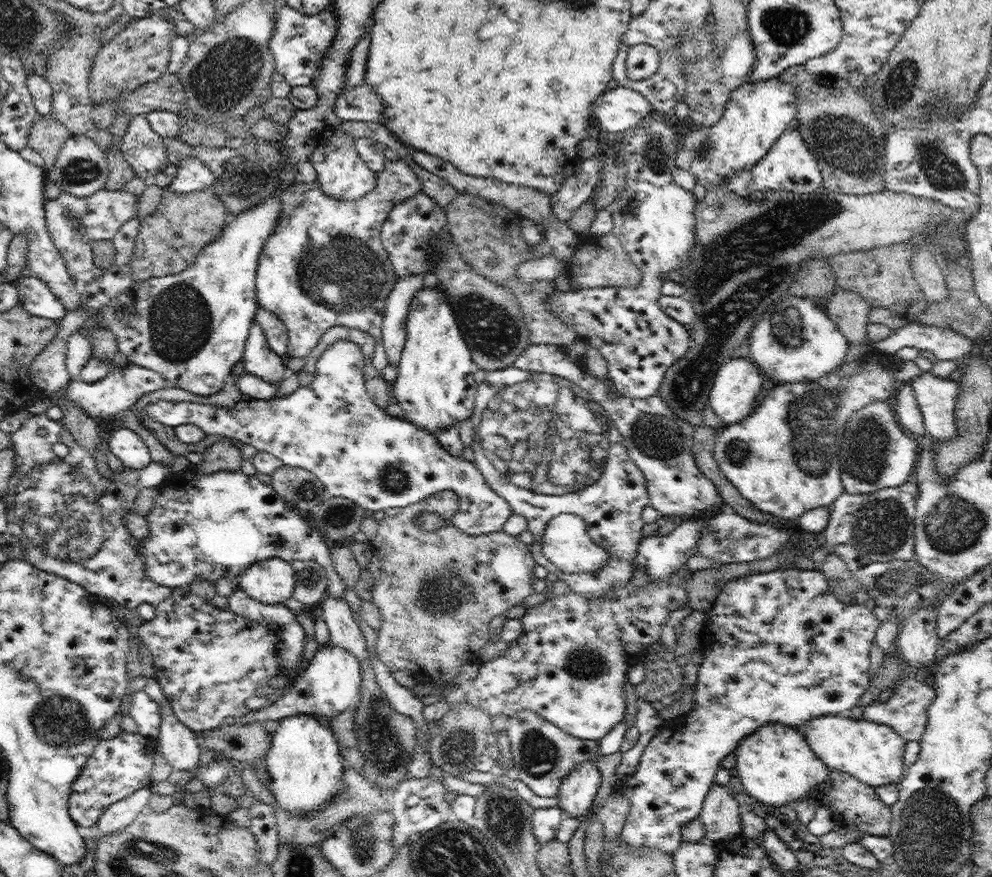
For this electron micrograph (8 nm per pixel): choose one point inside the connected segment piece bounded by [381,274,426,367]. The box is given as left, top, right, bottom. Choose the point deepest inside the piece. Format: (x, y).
(393, 330)

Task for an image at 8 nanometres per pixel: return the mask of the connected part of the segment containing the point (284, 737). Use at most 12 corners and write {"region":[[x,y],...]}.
{"region":[[281,718],[265,762],[275,805],[295,816],[343,792],[331,723]]}

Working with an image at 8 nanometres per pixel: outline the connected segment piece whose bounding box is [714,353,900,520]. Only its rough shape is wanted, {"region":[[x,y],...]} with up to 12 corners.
{"region":[[890,356],[786,382],[718,430],[744,498],[793,520],[845,491],[844,426],[900,385]]}

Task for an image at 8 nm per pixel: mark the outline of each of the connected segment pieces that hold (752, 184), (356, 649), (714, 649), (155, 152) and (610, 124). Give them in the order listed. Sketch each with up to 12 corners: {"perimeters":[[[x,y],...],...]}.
{"perimeters":[[[794,124],[726,187],[750,200],[814,193],[820,165]],[[326,594],[317,607],[330,642],[369,660],[350,604]],[[820,569],[721,586],[692,710],[616,785],[671,856],[766,723],[851,715],[881,617]],[[146,115],[129,119],[120,145],[134,174],[153,181],[170,164]],[[623,86],[592,105],[592,124],[606,132],[638,125],[655,109]]]}

